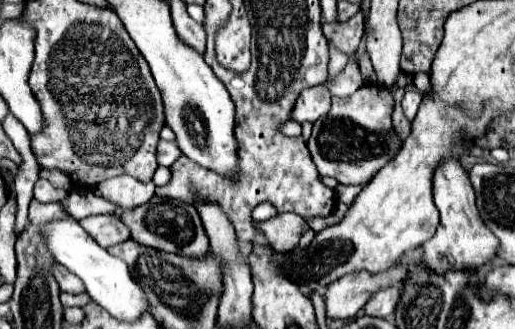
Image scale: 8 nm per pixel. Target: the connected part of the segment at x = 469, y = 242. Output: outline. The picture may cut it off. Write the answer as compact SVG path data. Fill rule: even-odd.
M447 157L439 163L433 173L433 197L441 213L441 227L437 227L435 237L421 247L423 265L429 265L433 271L443 273L447 269L477 269L489 259L493 259L497 249L497 237L489 233L483 219L479 217L473 187L469 185L469 177L461 167L459 159Z

